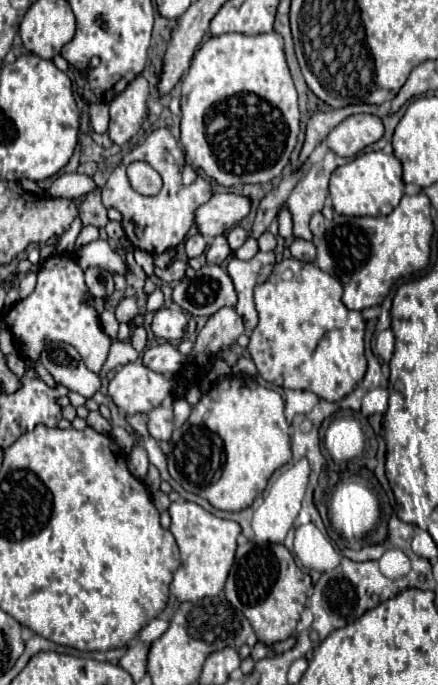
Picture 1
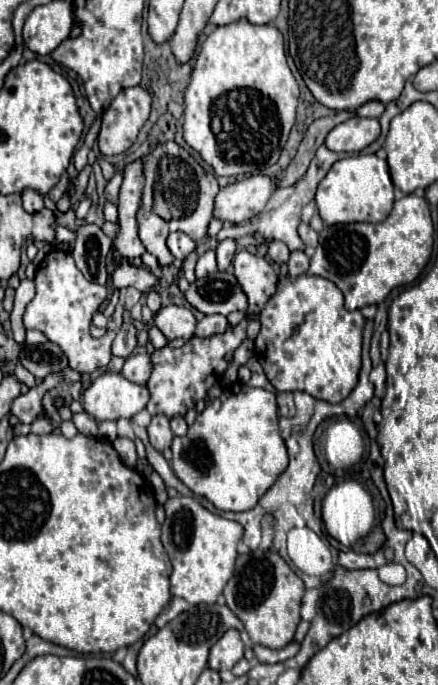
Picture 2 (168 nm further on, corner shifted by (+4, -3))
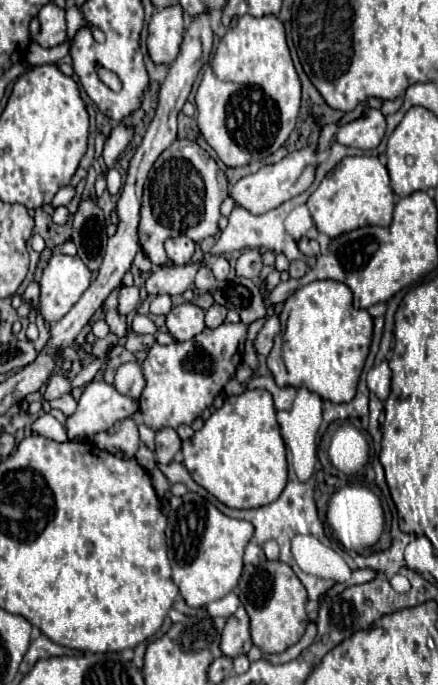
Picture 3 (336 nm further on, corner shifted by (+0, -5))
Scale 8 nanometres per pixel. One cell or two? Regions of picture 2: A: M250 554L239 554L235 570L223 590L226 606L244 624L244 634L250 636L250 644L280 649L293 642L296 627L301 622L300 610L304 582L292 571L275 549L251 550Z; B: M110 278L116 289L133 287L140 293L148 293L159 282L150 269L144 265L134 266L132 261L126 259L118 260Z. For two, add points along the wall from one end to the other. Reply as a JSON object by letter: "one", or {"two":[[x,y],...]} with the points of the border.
{"A":"one","B":"one"}

